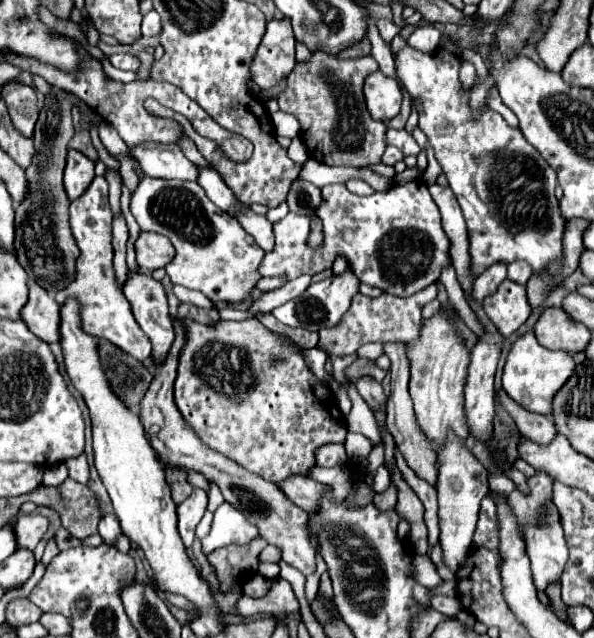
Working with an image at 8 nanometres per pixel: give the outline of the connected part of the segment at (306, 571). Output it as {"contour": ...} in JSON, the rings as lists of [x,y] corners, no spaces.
{"contour":[[[175,323],[175,343],[169,351],[169,357],[161,367],[155,369],[155,377],[151,381],[151,387],[141,401],[139,419],[143,423],[147,441],[151,443],[151,447],[155,449],[155,453],[163,465],[177,465],[183,469],[195,469],[195,471],[201,471],[207,479],[215,481],[219,485],[225,501],[239,507],[239,511],[243,511],[243,515],[247,515],[247,521],[255,523],[255,527],[259,527],[259,537],[263,537],[267,543],[275,543],[281,549],[283,561],[287,561],[289,565],[299,569],[305,577],[313,575],[315,573],[315,549],[313,549],[311,533],[309,533],[309,515],[303,509],[295,507],[295,503],[291,503],[287,499],[287,495],[283,495],[279,491],[279,485],[273,485],[273,483],[261,479],[259,475],[247,473],[231,459],[227,459],[227,457],[219,455],[217,451],[209,449],[207,445],[203,445],[197,439],[197,435],[191,431],[191,427],[183,421],[183,417],[173,401],[173,381],[177,375],[177,357],[179,357],[183,343],[185,343],[185,333],[183,333],[181,325]]]}

